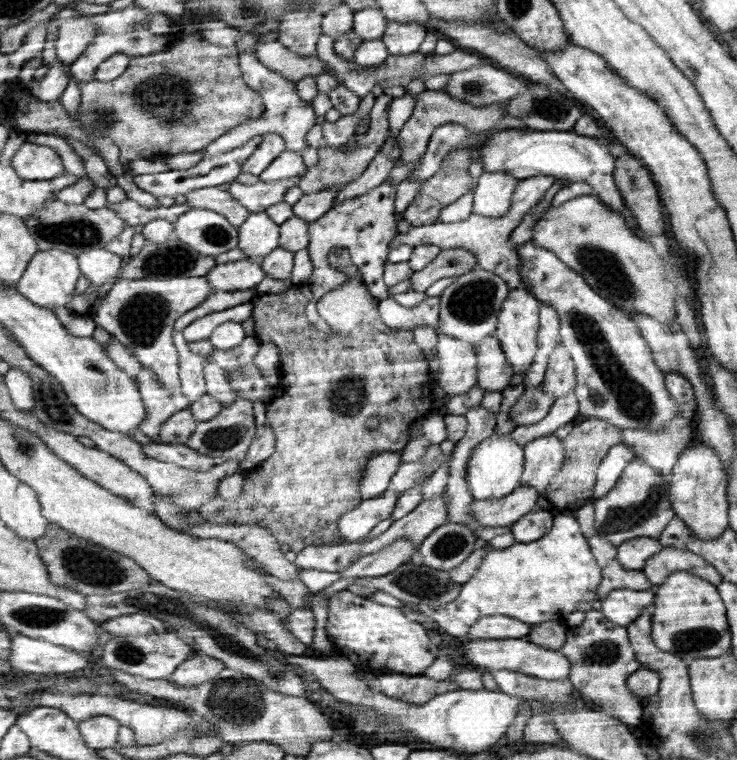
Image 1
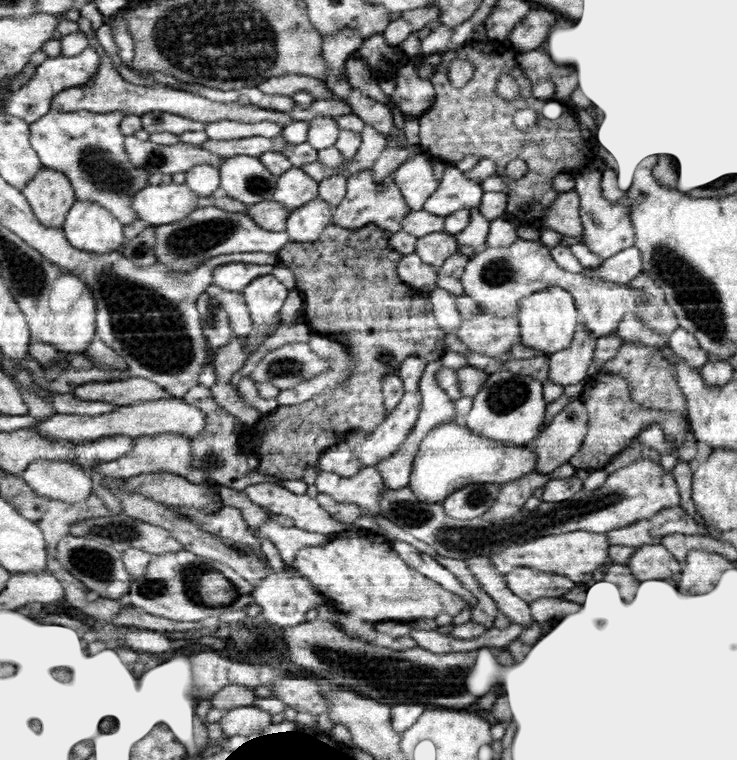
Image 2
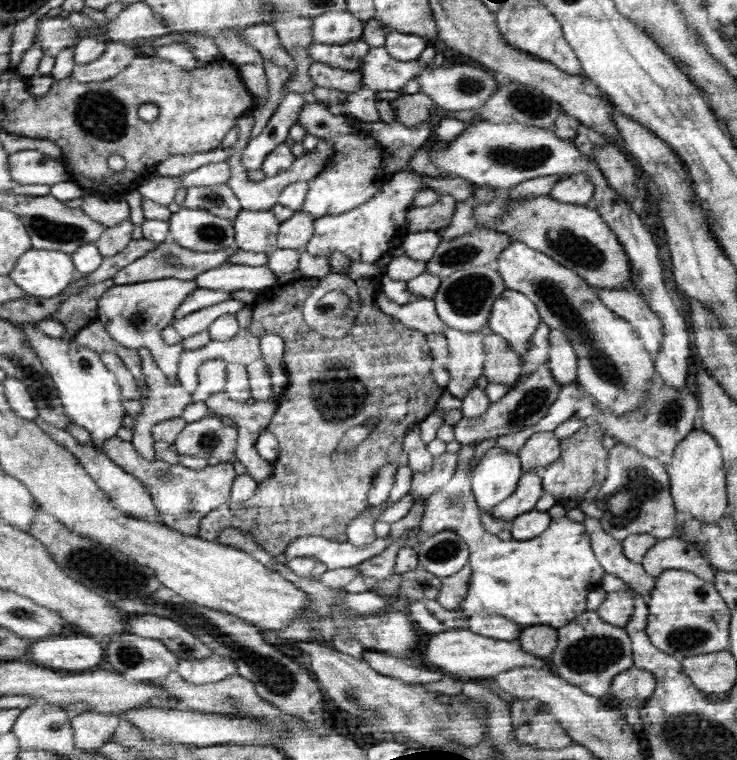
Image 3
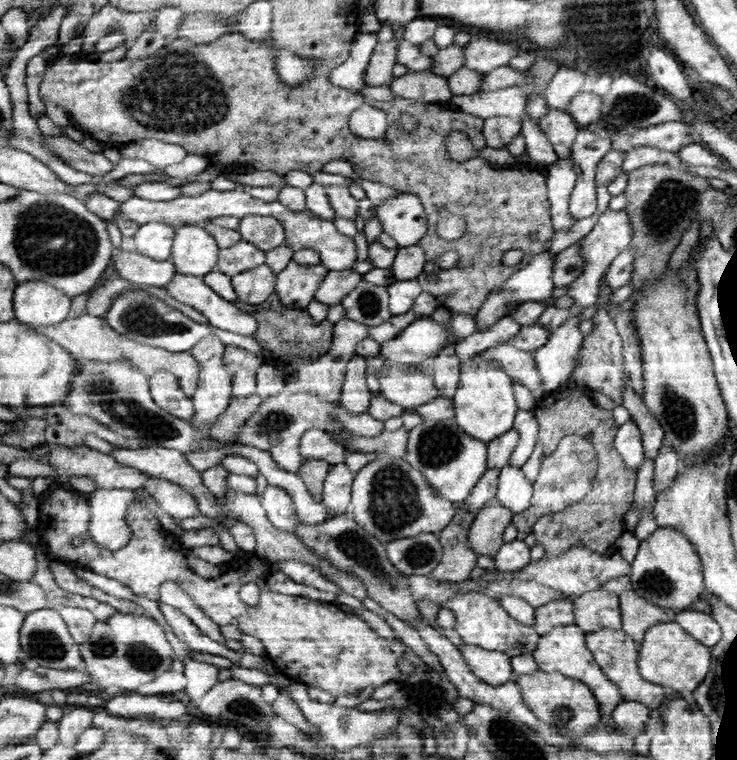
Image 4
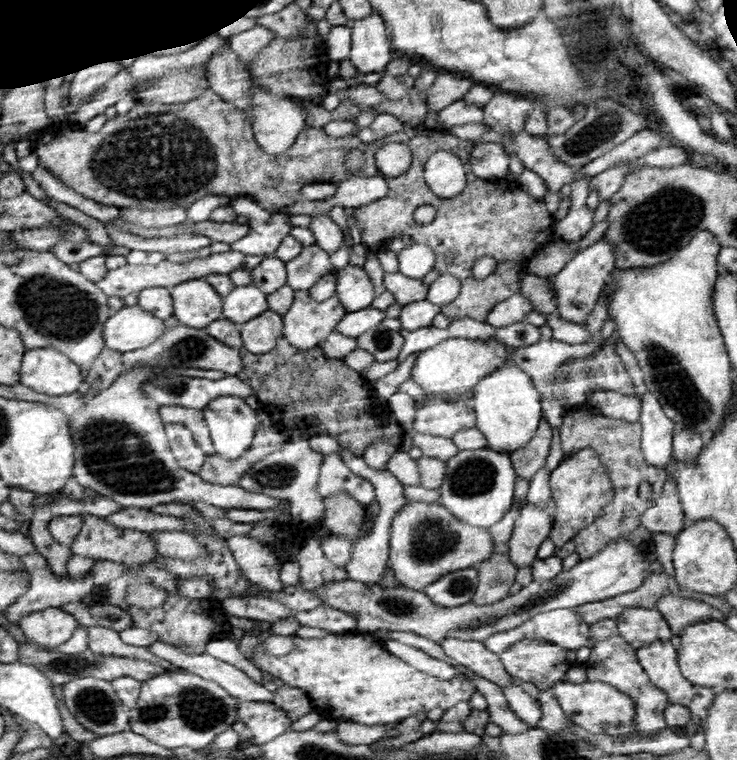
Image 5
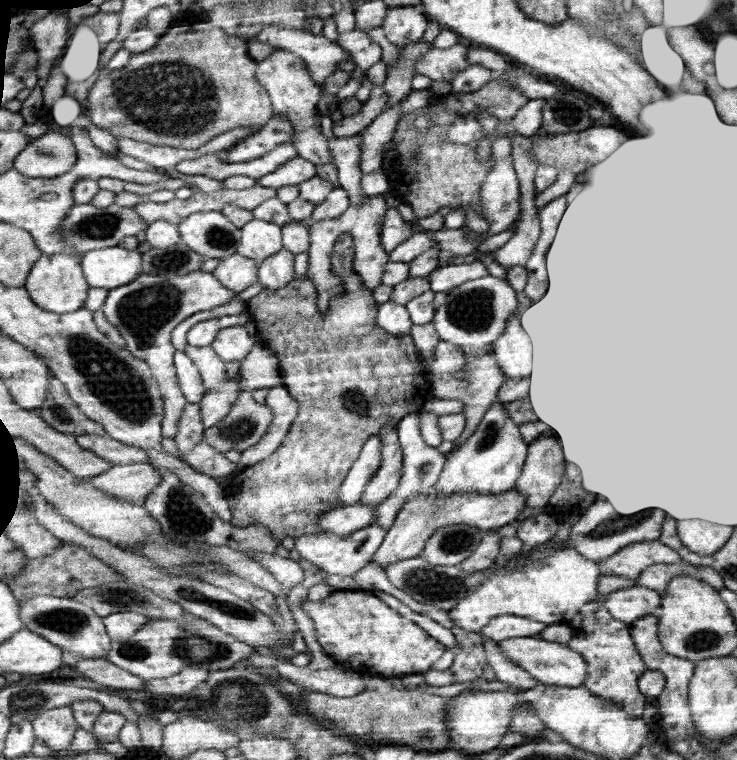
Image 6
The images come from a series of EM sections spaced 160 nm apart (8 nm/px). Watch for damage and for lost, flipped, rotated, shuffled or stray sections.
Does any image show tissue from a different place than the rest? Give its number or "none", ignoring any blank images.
none

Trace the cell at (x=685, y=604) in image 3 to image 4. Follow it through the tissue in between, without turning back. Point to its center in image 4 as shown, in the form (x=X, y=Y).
(x=670, y=656)

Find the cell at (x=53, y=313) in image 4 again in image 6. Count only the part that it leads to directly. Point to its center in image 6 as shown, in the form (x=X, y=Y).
(x=58, y=285)

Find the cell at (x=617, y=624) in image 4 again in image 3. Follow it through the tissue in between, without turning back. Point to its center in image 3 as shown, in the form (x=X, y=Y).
(x=617, y=609)

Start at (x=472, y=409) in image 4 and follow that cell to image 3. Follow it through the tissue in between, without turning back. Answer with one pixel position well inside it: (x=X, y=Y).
(x=514, y=315)

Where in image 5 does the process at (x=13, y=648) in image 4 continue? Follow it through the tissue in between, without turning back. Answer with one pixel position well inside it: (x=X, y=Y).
(x=22, y=689)

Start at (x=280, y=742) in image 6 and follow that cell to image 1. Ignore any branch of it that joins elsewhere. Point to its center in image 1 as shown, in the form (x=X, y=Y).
(x=257, y=759)

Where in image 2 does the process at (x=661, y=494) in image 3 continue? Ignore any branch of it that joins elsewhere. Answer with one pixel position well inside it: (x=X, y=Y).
(x=637, y=493)

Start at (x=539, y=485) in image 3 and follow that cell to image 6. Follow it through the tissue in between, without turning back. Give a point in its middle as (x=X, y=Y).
(x=416, y=523)

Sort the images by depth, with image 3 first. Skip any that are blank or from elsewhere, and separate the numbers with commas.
3, 1, 6, 2, 5, 4

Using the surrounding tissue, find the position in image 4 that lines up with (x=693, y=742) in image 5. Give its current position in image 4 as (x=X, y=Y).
(x=634, y=740)

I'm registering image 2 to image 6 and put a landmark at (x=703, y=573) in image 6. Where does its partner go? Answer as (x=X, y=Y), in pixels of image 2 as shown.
(x=719, y=541)

